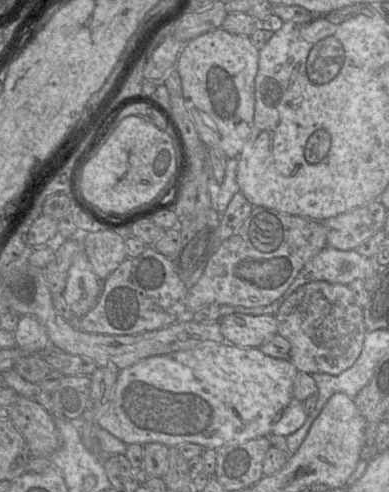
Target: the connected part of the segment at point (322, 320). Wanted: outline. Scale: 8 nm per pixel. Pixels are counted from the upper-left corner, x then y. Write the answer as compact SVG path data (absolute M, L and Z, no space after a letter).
M313 281L300 286L279 308L276 314L278 334L291 344L289 360L300 372L338 375L350 368L358 359L367 329L363 308L356 302L348 285Z

